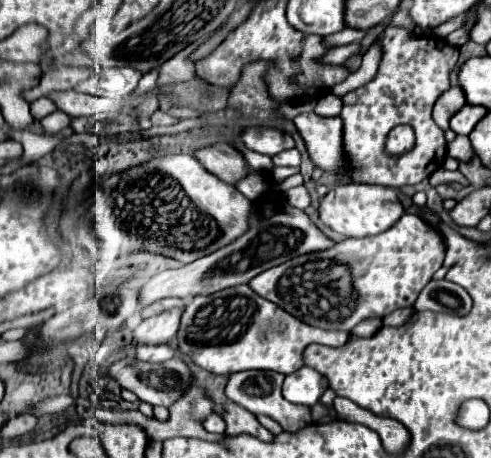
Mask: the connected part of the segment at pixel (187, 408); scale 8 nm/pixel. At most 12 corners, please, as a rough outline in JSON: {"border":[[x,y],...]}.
{"border":[[190,387],[170,409],[168,421],[146,417],[146,431],[220,439],[202,427],[212,401]]}

